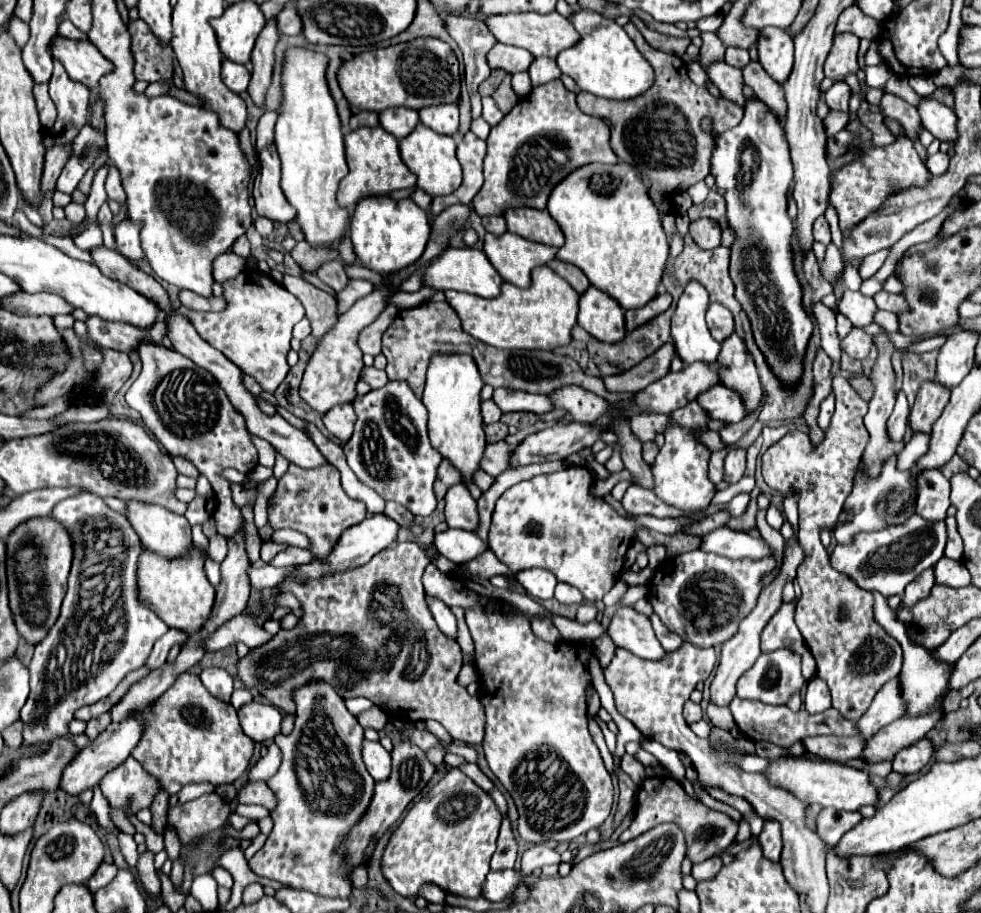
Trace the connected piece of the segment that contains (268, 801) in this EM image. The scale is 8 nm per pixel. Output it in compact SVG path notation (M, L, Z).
M251 780L247 786L243 786L239 790L235 804L261 804L261 806L267 806L269 810L273 810L275 798L273 798L273 792L267 788L265 782Z

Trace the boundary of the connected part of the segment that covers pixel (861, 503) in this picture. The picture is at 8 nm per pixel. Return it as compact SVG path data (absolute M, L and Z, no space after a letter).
M895 456L883 464L883 472L879 478L871 480L861 468L855 476L855 484L853 484L853 492L849 494L847 502L845 502L845 508L853 510L853 520L849 524L841 524L837 526L837 530L833 532L837 542L839 544L847 544L855 534L859 532L873 532L873 530L881 530L881 528L887 528L883 518L887 514L897 514L905 500L909 498L909 494L913 492L913 486L909 484L909 472L901 472L895 468Z

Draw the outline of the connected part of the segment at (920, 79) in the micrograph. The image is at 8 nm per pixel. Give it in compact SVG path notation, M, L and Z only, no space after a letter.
M910 76L908 82L913 90L920 96L930 95L937 89L931 76Z

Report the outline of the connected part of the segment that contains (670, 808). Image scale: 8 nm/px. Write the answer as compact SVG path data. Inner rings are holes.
M653 776L653 778L643 780L641 790L637 792L637 798L635 798L635 820L619 836L619 842L629 842L635 836L647 832L649 828L653 828L657 824L665 824L665 822L673 822L683 828L685 840L687 840L687 858L691 858L693 864L703 862L703 860L719 854L721 850L729 848L737 836L737 822L733 818L729 818L723 812L711 810L701 802L691 800L677 780L667 778L667 776Z

